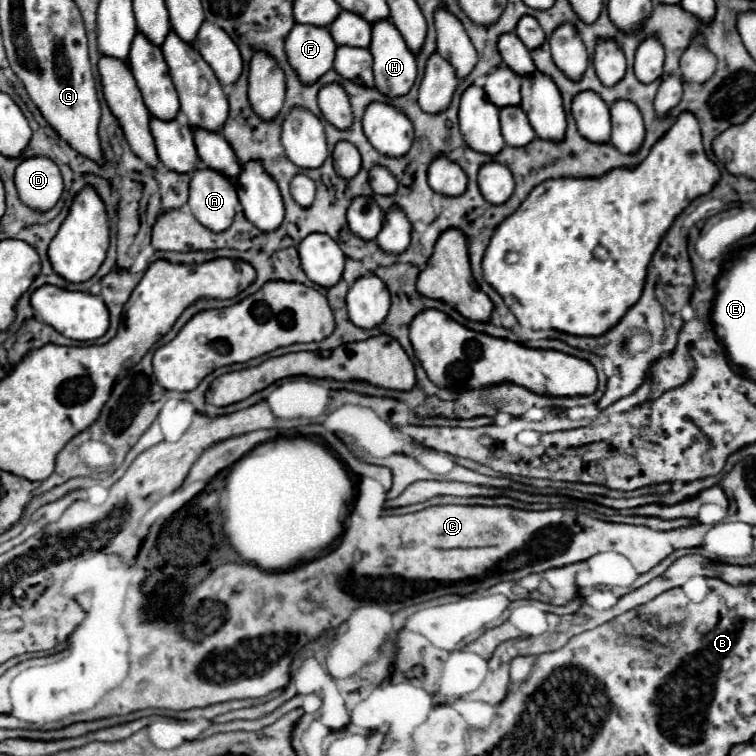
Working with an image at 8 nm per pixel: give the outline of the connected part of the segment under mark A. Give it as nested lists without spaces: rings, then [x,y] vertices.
[[[214,169],[192,171],[188,207],[192,215],[212,231],[224,231],[232,225],[238,195],[232,181]]]

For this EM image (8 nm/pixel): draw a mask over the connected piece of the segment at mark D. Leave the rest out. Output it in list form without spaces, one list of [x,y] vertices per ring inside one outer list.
[[[42,155],[24,159],[16,167],[14,181],[20,199],[36,211],[52,209],[64,189],[60,167]]]

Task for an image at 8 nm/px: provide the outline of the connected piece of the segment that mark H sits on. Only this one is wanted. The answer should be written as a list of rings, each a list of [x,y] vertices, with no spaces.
[[[376,21],[372,25],[372,43],[370,43],[370,53],[374,57],[374,79],[376,79],[376,89],[388,97],[398,97],[408,93],[412,83],[416,81],[416,57],[408,49],[404,37],[396,29],[396,25],[388,21]]]

